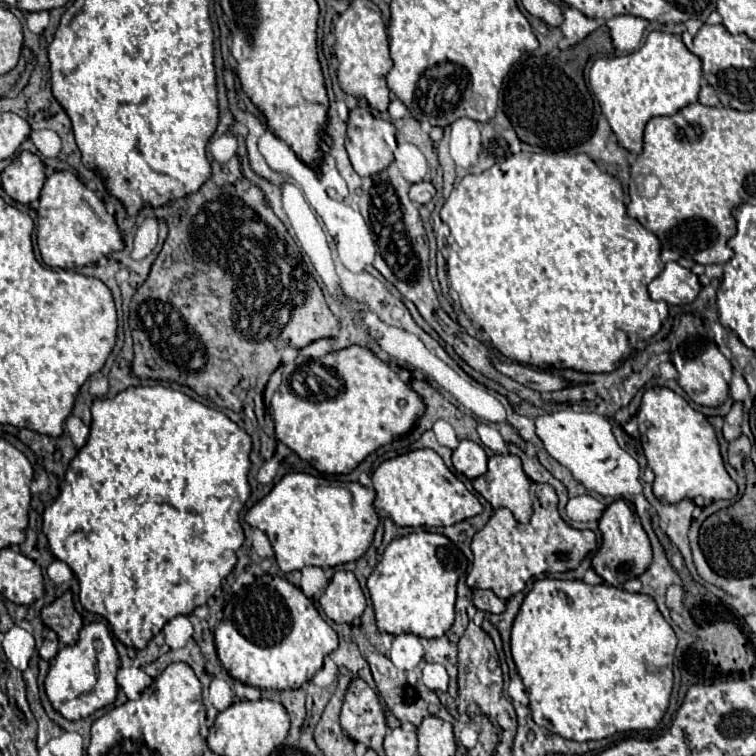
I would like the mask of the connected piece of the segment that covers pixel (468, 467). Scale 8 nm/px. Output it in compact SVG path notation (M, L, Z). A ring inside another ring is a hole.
M461 440L459 448L453 450L453 466L459 474L465 474L469 480L473 480L487 472L487 454L479 444Z

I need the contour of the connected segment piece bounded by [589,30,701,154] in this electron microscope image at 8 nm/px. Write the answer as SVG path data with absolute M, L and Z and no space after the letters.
M655 30L655 32L651 32L645 39L643 34L643 39L639 48L633 52L617 52L617 50L615 50L614 55L599 58L599 60L593 64L591 72L589 72L589 84L591 84L591 90L593 90L593 94L597 96L597 100L599 100L599 104L601 104L601 110L603 110L603 114L605 114L605 118L607 118L607 122L609 122L611 130L615 132L615 136L617 136L617 140L619 140L619 144L621 144L627 152L633 152L633 154L641 154L641 152L643 152L643 130L645 130L645 124L647 124L651 118L655 118L655 116L671 116L671 114L675 114L677 110L685 108L687 104L697 102L699 82L701 82L701 60L685 48L685 44L683 44L681 36L677 36L677 34L665 34L665 32L657 32L657 30Z

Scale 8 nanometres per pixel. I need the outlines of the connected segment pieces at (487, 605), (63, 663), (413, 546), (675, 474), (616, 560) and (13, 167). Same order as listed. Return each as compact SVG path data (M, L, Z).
M475 590L473 592L473 604L477 610L481 612L489 612L489 614L501 614L505 610L505 602L499 600L493 592L489 590Z
M103 622L83 626L79 640L73 646L63 646L55 656L45 678L45 692L53 708L67 720L81 720L93 712L113 704L117 698L115 674L119 670L119 656L113 638Z
M419 530L391 540L381 562L367 578L377 628L389 634L409 632L423 638L443 636L455 620L455 586L465 568L465 554L443 534Z
M649 388L643 394L641 408L637 412L641 446L649 468L655 474L653 494L663 504L677 504L685 498L703 496L705 500L733 498L737 484L729 478L723 460L719 456L719 442L709 420L691 408L691 404L669 388Z
M619 498L605 508L603 516L599 518L599 530L603 534L603 542L591 558L593 570L615 588L621 588L627 580L641 576L641 572L645 572L645 568L651 564L651 544L647 532L641 526L641 520L637 524L635 512L625 498Z
M25 150L1 172L1 186L5 194L21 204L37 202L43 182L45 182L43 162L35 154Z

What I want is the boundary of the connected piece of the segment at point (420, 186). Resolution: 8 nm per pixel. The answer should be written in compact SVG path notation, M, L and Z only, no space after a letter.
M429 180L413 184L411 190L409 190L409 198L417 204L427 204L427 202L433 200L433 196L435 196L435 186Z

